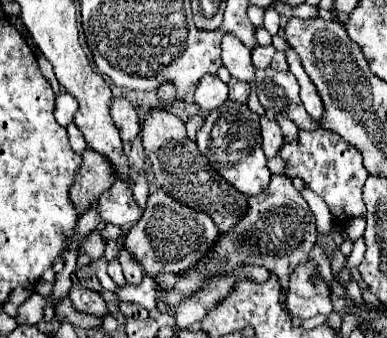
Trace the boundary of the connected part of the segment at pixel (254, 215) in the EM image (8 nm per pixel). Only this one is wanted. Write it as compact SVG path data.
M273 174L267 190L261 192L261 196L249 198L249 212L247 212L245 220L241 220L241 224L237 224L233 234L221 234L221 238L217 240L213 250L205 256L209 260L207 272L197 274L193 268L181 272L181 280L173 288L169 288L165 302L169 306L175 306L181 298L199 290L203 286L205 278L209 278L213 274L221 274L221 272L231 272L241 262L265 266L271 274L277 274L279 284L285 290L287 282L289 282L289 274L301 260L305 260L309 256L311 248L315 246L315 240L317 240L315 216L313 216L309 204L305 202L301 192L293 186L293 182L287 176Z

